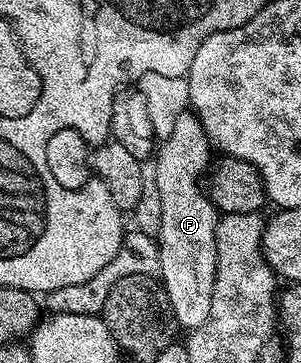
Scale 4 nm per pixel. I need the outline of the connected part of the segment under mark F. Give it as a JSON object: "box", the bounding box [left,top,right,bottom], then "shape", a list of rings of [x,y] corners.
{"box":[154,112,222,332],"shape":[[[186,112],[178,116],[178,124],[174,124],[174,132],[159,143],[154,154],[156,163],[156,183],[158,196],[162,199],[162,224],[158,235],[160,247],[160,272],[158,281],[162,293],[168,300],[168,308],[172,311],[175,325],[184,332],[197,330],[206,324],[206,316],[210,316],[210,300],[214,292],[214,276],[216,275],[216,226],[222,214],[211,201],[202,185],[202,179],[209,173],[213,147],[204,134],[195,114]]]}

